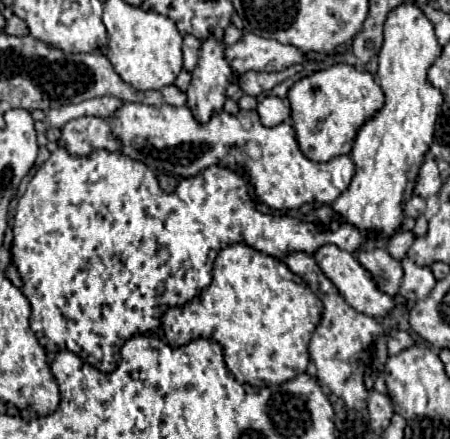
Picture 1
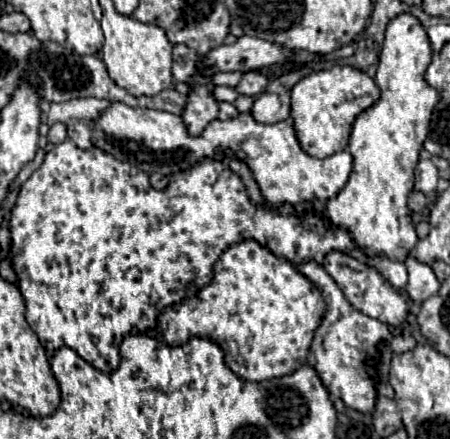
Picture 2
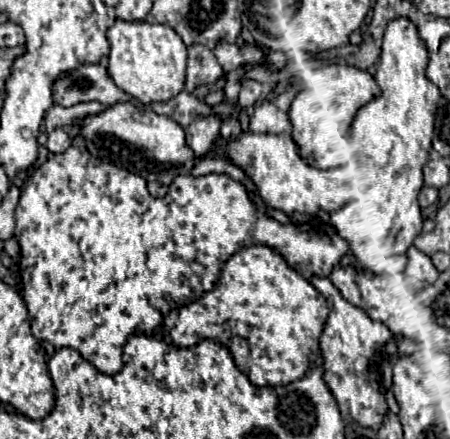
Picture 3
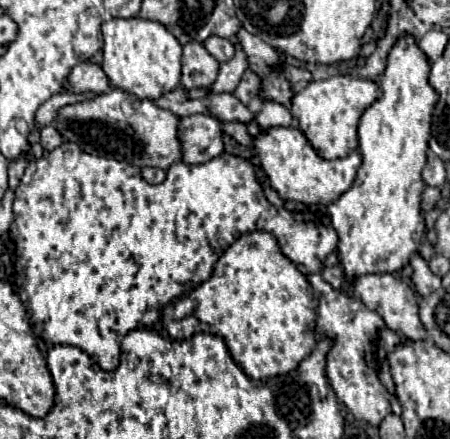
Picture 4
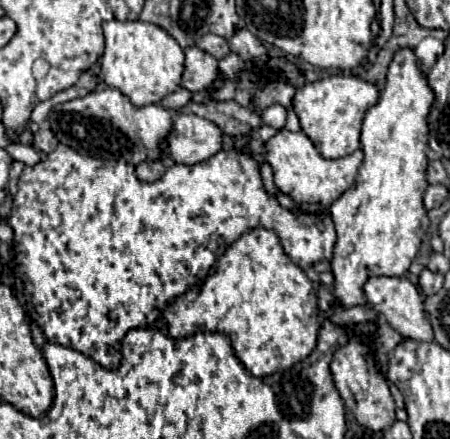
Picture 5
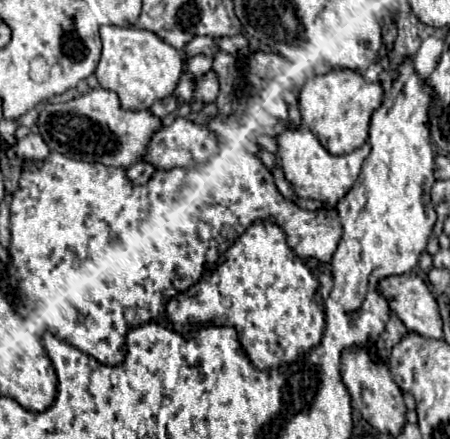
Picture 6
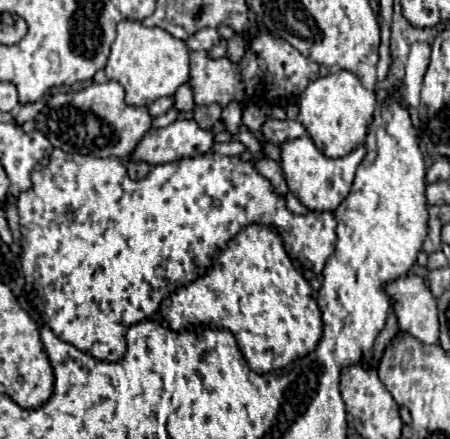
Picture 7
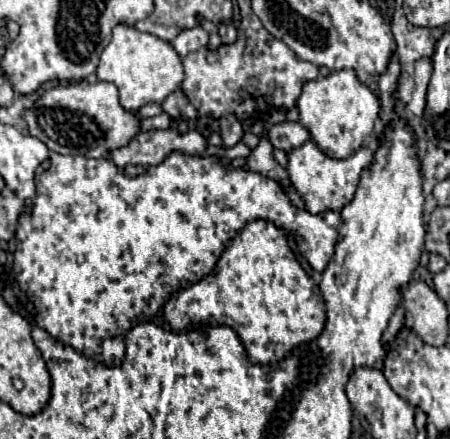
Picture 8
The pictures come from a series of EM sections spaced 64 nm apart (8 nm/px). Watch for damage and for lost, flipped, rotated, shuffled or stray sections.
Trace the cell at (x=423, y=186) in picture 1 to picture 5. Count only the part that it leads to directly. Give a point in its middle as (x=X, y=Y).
(x=436, y=173)

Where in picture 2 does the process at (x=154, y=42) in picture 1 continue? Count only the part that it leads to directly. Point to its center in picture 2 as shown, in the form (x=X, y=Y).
(x=137, y=57)

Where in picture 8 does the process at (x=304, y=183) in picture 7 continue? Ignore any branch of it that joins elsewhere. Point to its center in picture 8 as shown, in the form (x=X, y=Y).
(x=325, y=184)

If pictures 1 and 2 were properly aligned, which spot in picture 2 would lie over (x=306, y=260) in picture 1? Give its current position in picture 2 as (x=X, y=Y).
(x=311, y=262)

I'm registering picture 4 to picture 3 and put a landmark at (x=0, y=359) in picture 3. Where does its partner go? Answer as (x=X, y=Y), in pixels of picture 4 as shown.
(x=0, y=357)

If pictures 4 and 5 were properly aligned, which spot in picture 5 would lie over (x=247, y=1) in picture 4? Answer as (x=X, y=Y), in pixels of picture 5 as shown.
(x=247, y=1)

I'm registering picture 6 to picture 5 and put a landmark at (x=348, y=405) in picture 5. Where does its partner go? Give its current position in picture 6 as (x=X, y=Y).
(x=352, y=401)

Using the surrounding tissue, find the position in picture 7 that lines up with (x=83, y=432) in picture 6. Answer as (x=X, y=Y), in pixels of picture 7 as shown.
(x=80, y=430)

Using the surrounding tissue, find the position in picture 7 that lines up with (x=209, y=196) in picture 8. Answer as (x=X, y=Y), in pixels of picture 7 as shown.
(x=206, y=196)

